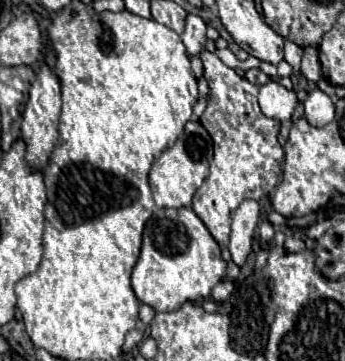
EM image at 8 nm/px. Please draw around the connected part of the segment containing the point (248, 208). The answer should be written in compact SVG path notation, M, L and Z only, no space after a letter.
M257 201L241 203L241 207L237 207L233 215L231 241L229 241L229 251L237 265L243 265L247 255L251 253L251 243L257 223L259 223L259 203Z

